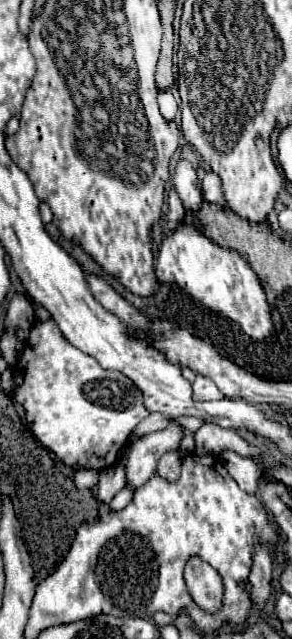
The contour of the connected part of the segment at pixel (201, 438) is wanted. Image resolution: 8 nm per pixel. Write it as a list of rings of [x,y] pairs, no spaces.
[[[205,424],[201,426],[197,432],[195,432],[195,452],[197,454],[217,454],[217,452],[223,452],[223,450],[233,450],[241,456],[255,456],[255,454],[261,454],[261,450],[243,440],[235,430],[225,430],[225,428],[219,428],[217,424]]]

